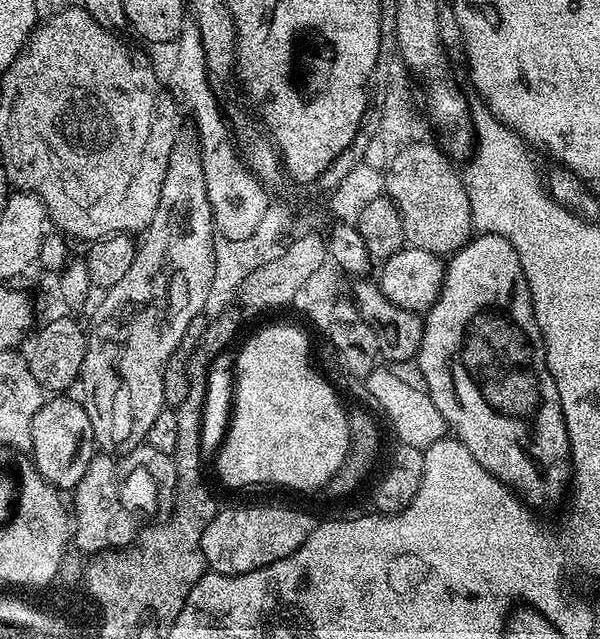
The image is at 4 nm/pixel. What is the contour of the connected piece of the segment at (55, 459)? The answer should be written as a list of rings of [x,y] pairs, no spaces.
[[[56,394],[45,399],[43,406],[34,414],[32,423],[31,463],[57,488],[57,490],[74,490],[78,482],[82,482],[82,474],[86,474],[86,466],[90,466],[94,455],[92,427],[86,410],[79,399],[68,394]]]

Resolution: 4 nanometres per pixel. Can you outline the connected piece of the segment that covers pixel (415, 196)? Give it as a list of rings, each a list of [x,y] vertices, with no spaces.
[[[420,142],[405,145],[384,173],[383,191],[398,206],[404,239],[411,247],[444,258],[472,239],[468,191],[457,165],[443,147]]]

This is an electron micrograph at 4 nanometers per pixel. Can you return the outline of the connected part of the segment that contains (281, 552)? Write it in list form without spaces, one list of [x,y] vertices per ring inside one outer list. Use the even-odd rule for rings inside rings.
[[[256,504],[253,508],[221,507],[202,534],[204,563],[218,574],[246,574],[294,554],[310,538],[313,527],[311,514],[296,508],[275,508],[272,504]]]

